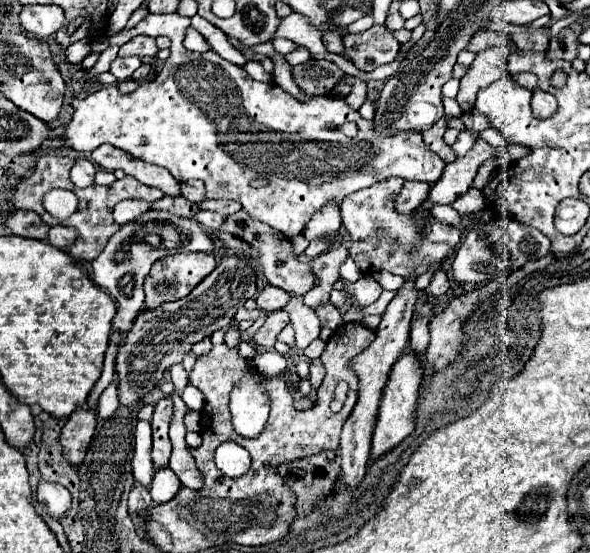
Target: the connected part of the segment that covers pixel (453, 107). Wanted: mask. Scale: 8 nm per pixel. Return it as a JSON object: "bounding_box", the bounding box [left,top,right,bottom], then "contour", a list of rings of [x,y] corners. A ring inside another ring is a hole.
{"bounding_box":[443,97,463,119],"contour":[[[443,97],[443,105],[445,105],[445,117],[451,119],[451,117],[461,117],[463,115],[463,109],[459,107],[459,103],[455,99],[447,99]]]}

